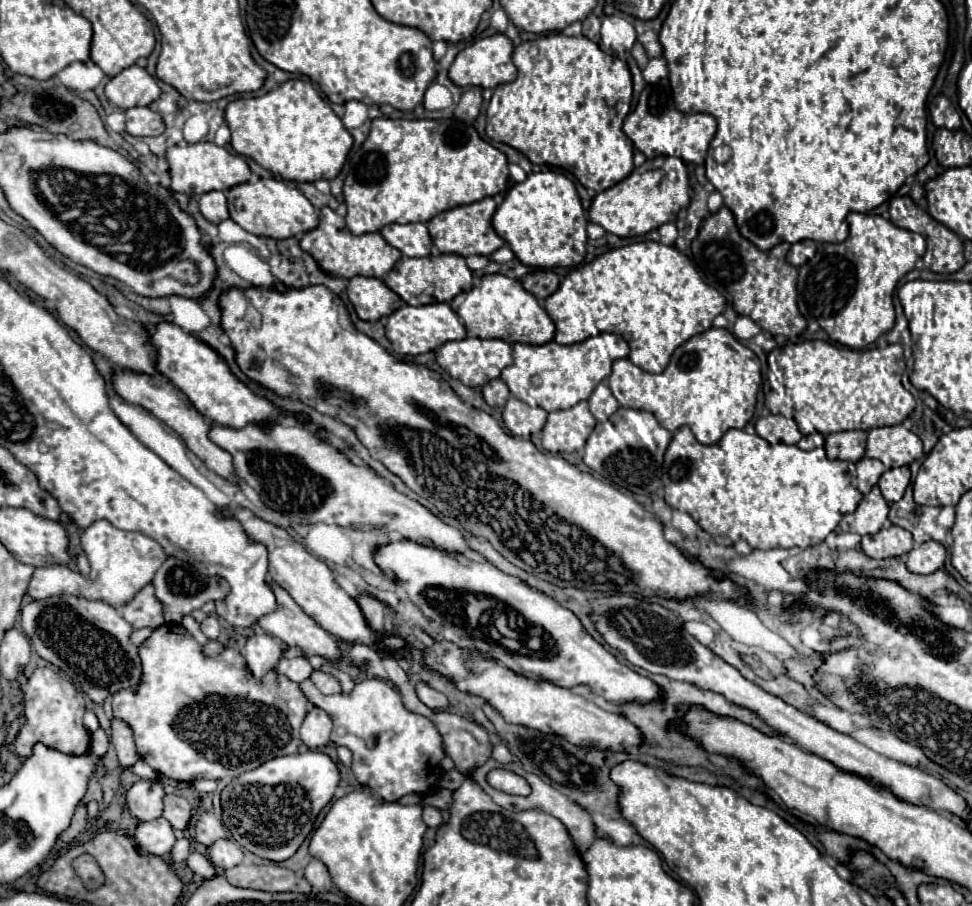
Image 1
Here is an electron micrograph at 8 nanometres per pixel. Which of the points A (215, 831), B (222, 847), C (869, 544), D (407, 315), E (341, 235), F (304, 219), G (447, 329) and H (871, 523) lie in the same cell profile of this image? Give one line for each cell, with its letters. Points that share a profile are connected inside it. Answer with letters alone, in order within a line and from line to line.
A
B
C
D G
E
F
H

